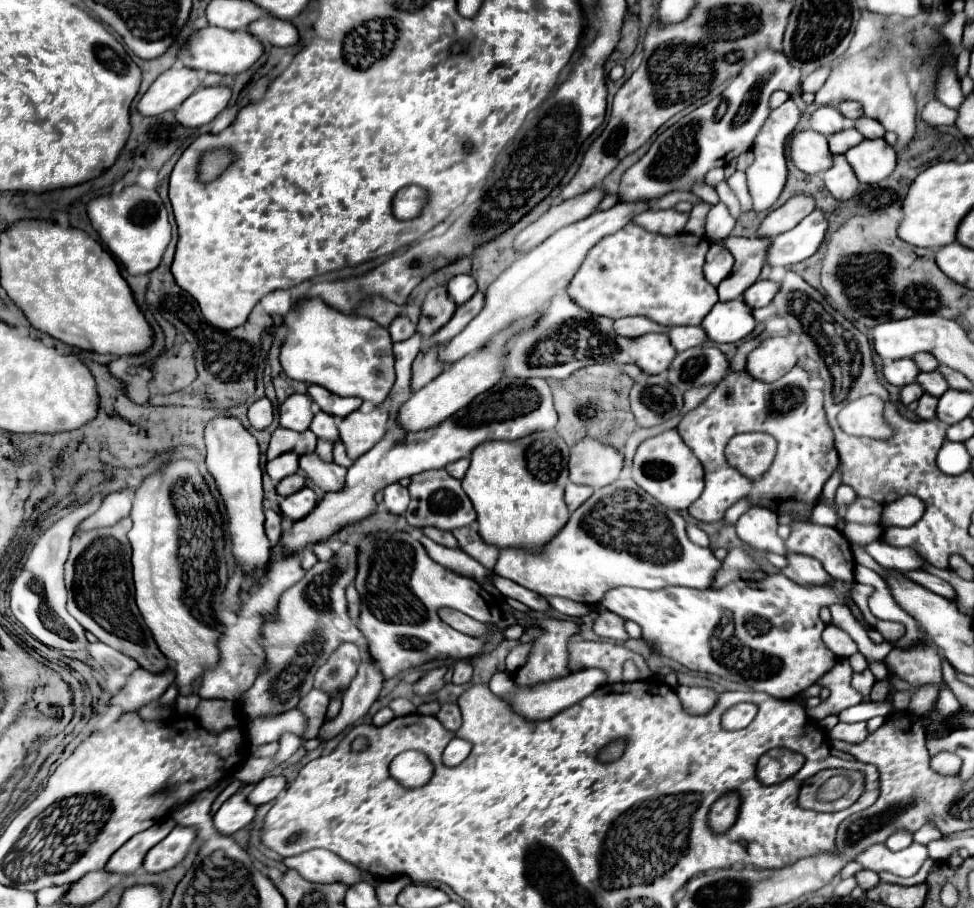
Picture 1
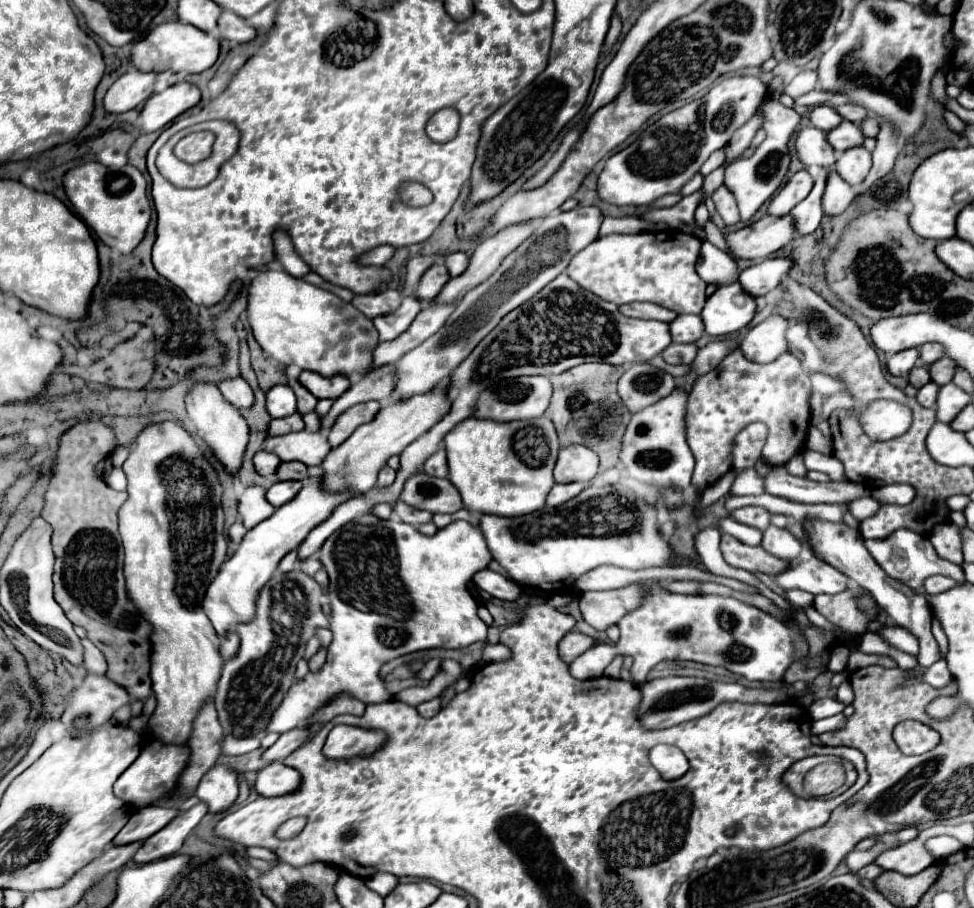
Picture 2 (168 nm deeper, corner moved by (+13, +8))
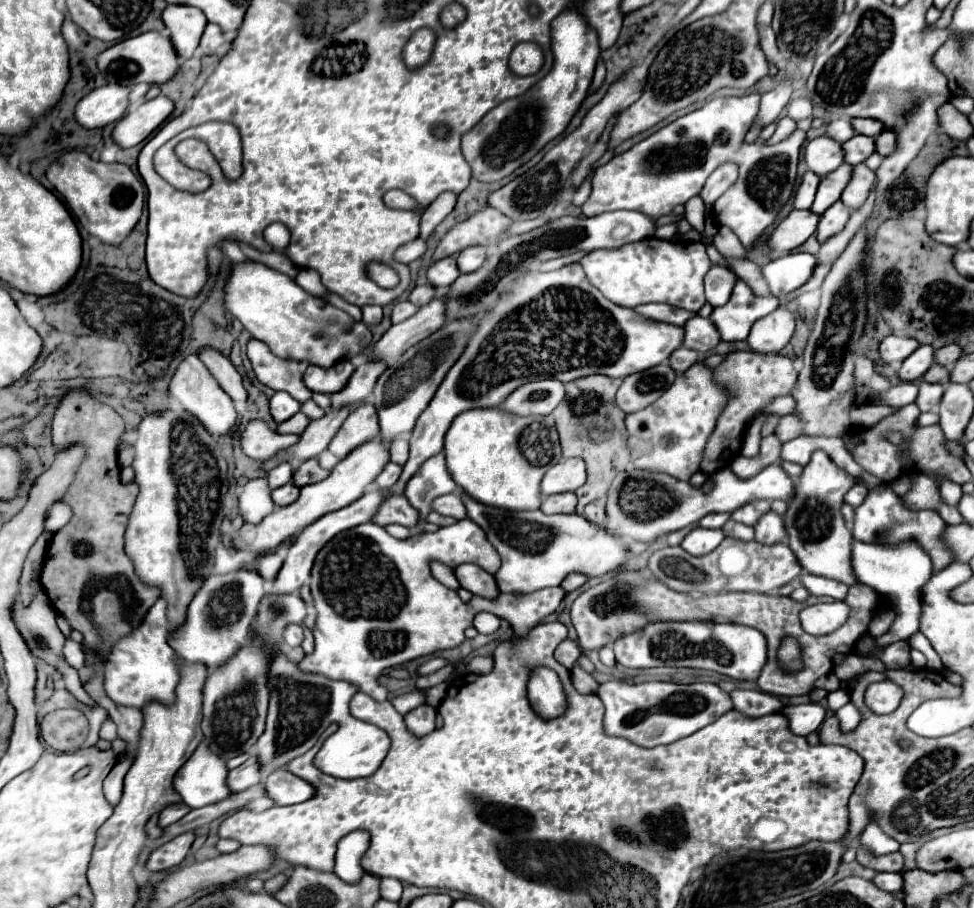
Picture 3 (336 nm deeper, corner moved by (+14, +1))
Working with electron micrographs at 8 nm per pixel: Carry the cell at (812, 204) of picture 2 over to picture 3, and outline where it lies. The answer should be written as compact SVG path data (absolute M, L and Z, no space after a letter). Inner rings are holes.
M839 165L835 171L831 171L829 175L821 177L821 183L819 183L819 189L817 189L817 195L815 195L815 201L811 205L811 211L815 215L823 215L825 209L835 203L839 197L841 197L841 191L845 189L849 177L851 177L851 165Z

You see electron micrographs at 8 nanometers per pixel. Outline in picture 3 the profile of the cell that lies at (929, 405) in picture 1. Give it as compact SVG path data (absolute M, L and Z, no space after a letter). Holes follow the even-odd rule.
M919 381L919 395L917 395L917 407L921 411L935 411L941 397L945 393L945 387L943 385L931 385L931 383L925 383L925 381Z

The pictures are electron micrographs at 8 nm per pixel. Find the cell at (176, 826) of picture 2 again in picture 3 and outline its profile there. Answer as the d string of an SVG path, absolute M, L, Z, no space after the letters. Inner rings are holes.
M191 831L191 833L177 835L175 839L163 843L161 847L157 847L157 849L149 855L145 867L147 867L149 871L167 871L167 869L177 867L177 865L185 859L185 855L187 855L187 851L189 851L193 839L195 839L195 833Z

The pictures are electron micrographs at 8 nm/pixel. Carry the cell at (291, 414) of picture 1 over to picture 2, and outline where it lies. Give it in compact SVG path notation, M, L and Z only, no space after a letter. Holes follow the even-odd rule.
M278 384L266 394L266 408L272 418L284 418L296 412L296 396L290 386Z

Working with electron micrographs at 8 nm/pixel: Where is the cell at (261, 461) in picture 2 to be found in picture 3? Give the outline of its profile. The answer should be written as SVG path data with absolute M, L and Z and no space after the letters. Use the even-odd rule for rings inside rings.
M279 463L277 467L273 467L273 469L267 471L269 487L271 489L277 489L277 487L289 483L291 481L291 475L293 475L293 465L291 463Z

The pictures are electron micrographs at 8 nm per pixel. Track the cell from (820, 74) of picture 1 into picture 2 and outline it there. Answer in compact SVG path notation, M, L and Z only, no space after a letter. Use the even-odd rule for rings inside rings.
M802 72L784 88L784 92L792 98L798 98L814 88L816 88L816 72Z

